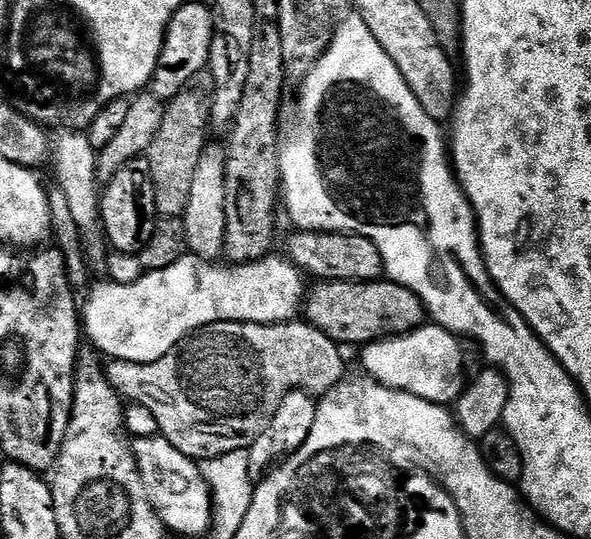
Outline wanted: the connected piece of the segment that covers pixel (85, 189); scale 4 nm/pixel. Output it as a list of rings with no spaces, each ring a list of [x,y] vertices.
[[[68,131],[54,143],[54,168],[60,175],[61,190],[70,205],[70,217],[74,217],[74,225],[80,230],[87,254],[93,260],[105,258],[105,230],[101,222],[102,180],[98,170],[98,151],[92,146],[87,134],[79,135],[76,131]]]

